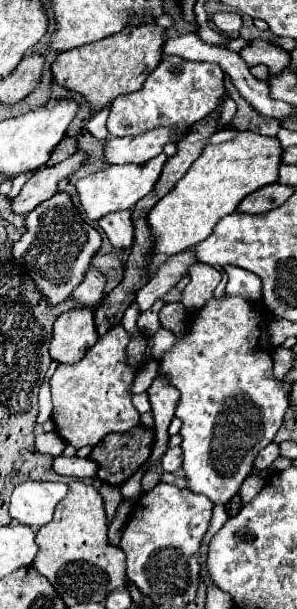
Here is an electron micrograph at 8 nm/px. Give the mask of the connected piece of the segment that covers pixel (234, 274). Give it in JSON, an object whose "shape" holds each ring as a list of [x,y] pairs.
{"shape":[[[227,265],[223,271],[229,275],[227,295],[245,295],[251,303],[261,305],[261,281],[253,273],[235,265]]]}

